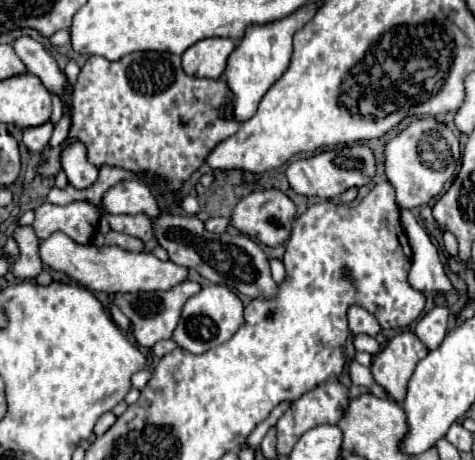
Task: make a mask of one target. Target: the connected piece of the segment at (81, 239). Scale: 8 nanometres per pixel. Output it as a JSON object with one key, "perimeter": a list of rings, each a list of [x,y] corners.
{"perimeter":[[[73,201],[65,207],[43,203],[35,209],[33,229],[39,241],[45,241],[51,233],[63,231],[79,245],[89,245],[95,237],[97,229],[95,219],[99,217],[99,209],[89,201]]]}

